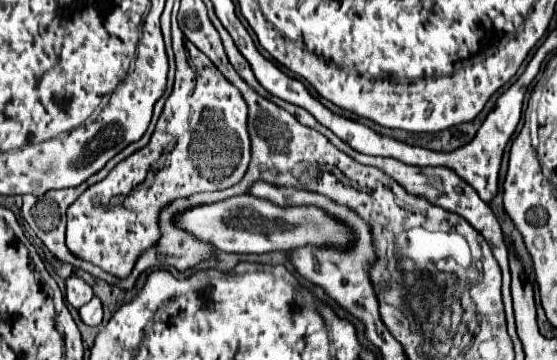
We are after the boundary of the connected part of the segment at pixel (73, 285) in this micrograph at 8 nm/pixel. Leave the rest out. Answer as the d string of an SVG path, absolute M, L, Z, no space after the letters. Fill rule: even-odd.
M71 276L67 280L67 302L73 306L73 308L81 308L83 304L87 304L89 300L93 298L93 290L87 282L83 282L81 278L77 276Z

